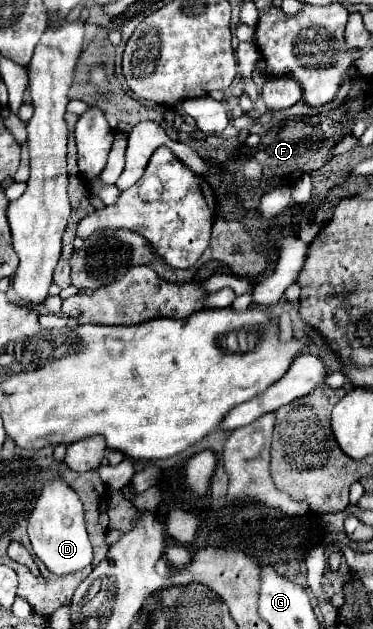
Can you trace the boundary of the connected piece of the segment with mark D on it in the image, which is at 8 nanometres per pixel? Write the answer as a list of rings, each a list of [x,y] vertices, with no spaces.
[[[61,479],[47,483],[39,495],[39,501],[29,517],[29,539],[35,555],[47,565],[47,569],[55,575],[69,575],[73,571],[85,569],[91,565],[93,549],[87,539],[81,501],[75,491],[71,491]]]

